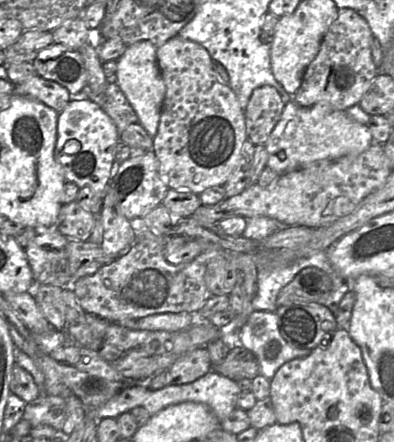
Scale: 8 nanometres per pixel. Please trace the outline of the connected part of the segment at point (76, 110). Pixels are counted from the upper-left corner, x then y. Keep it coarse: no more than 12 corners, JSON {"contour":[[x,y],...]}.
{"contour":[[87,98],[58,115],[55,158],[66,181],[103,198],[119,132]]}

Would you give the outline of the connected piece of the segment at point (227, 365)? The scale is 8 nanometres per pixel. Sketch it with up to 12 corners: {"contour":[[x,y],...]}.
{"contour":[[241,345],[212,371],[236,382],[260,374],[257,357]]}

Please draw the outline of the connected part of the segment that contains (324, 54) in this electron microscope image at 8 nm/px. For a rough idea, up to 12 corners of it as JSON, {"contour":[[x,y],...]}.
{"contour":[[338,9],[292,96],[303,107],[359,104],[378,73],[373,33]]}

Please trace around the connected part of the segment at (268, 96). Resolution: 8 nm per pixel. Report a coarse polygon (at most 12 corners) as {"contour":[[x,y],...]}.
{"contour":[[273,86],[253,90],[247,138],[266,143],[285,104]]}

